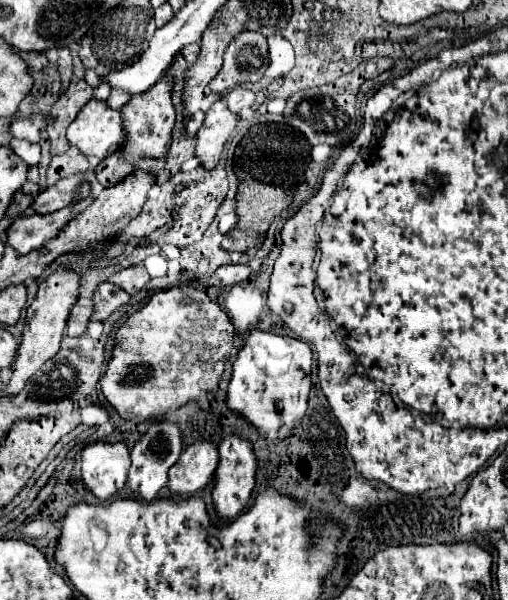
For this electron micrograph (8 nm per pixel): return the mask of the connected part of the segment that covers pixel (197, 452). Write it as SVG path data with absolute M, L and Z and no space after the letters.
M213 442L191 444L169 470L167 488L173 496L193 496L207 488L219 464L219 452Z

